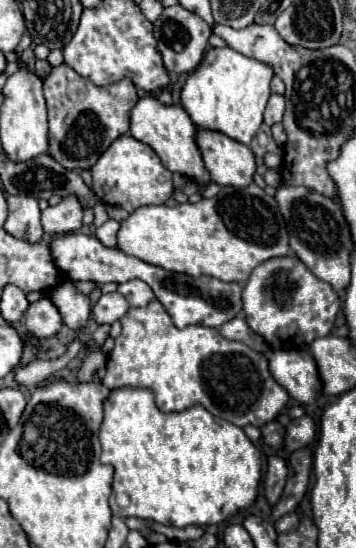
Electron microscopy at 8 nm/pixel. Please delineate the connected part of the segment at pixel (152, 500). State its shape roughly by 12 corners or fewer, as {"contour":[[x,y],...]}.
{"contour":[[104,402],[110,508],[222,524],[258,498],[260,452],[202,406]]}

